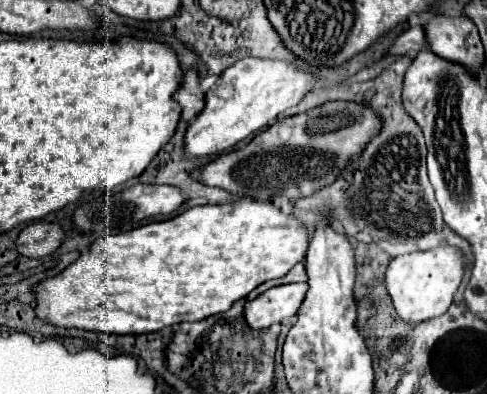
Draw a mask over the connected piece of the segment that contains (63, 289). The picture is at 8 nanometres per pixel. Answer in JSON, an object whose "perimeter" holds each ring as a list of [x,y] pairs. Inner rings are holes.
{"perimeter":[[[237,199],[231,205],[193,207],[193,209],[187,209],[185,213],[181,213],[181,215],[169,219],[169,221],[147,223],[147,225],[141,225],[141,227],[125,231],[125,233],[117,233],[117,235],[97,239],[91,245],[91,251],[87,255],[81,255],[75,263],[71,263],[67,269],[63,269],[57,277],[51,277],[51,279],[45,279],[45,281],[33,285],[33,295],[35,295],[33,311],[35,311],[37,319],[47,321],[47,323],[57,325],[57,327],[65,327],[65,329],[99,331],[99,333],[109,333],[109,335],[153,333],[153,331],[161,331],[161,329],[177,325],[177,323],[203,321],[203,319],[207,319],[211,315],[227,311],[235,301],[245,299],[249,295],[249,291],[253,291],[257,285],[261,285],[261,283],[265,283],[269,279],[283,277],[295,263],[299,263],[305,257],[305,251],[307,251],[307,231],[305,231],[305,227],[295,217],[283,215],[273,203],[255,203],[253,199]]]}

